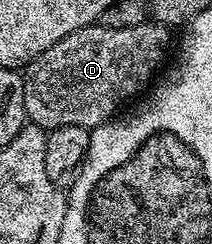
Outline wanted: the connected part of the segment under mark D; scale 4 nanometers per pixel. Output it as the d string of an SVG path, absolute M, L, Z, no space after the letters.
M149 19L138 27L106 27L99 23L84 25L66 35L66 39L58 39L50 51L42 51L42 55L38 55L23 70L25 118L45 131L67 125L91 131L105 125L123 110L120 108L131 97L139 98L149 88L148 80L159 71L168 53L168 44L172 41L168 33L171 33L169 26Z

